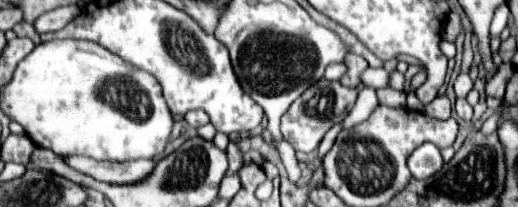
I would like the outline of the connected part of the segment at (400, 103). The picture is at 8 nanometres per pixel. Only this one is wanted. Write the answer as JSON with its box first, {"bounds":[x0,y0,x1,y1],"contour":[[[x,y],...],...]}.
{"bounds":[378,89,406,107],"contour":[[[378,89],[378,99],[382,105],[390,105],[390,107],[406,107],[406,93],[404,91],[396,91],[396,89]]]}

